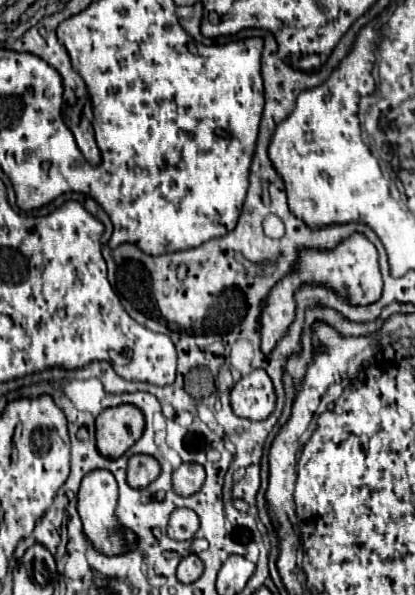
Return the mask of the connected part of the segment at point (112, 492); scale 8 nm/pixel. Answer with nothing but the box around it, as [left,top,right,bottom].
[77,469,137,555]

